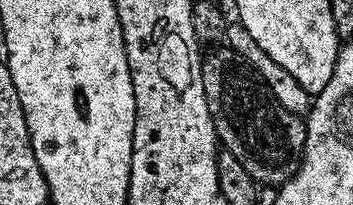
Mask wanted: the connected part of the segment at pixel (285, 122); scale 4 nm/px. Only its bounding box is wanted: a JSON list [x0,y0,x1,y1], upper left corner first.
[200,47,306,187]

